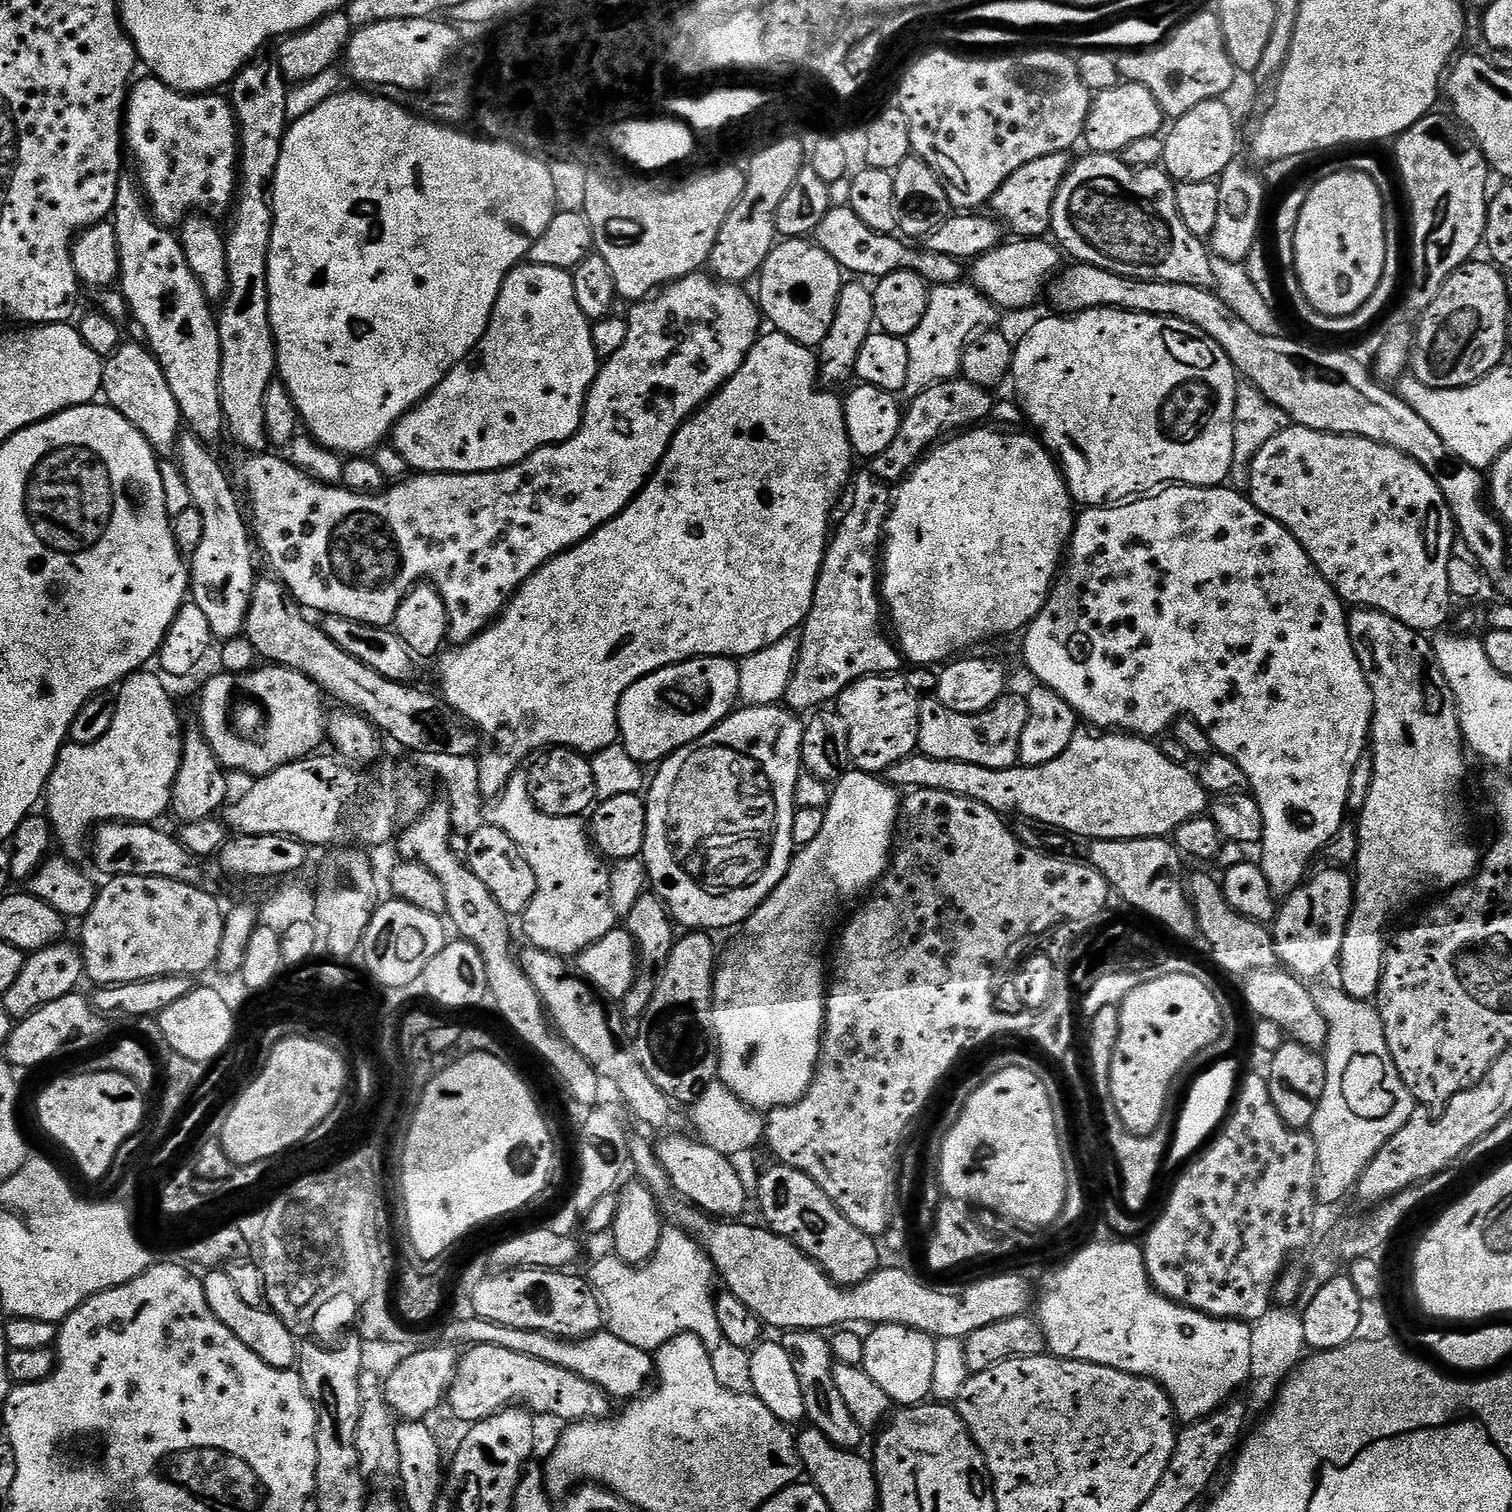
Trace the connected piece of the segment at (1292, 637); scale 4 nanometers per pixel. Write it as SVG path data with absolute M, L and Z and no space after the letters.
M1217 486L1214 488L1191 488L1190 494L1184 496L1184 506L1178 506L1178 512L1168 512L1168 514L1158 514L1154 512L1154 504L1147 498L1136 498L1131 502L1125 502L1115 506L1106 508L1084 508L1083 511L1075 517L1074 527L1072 530L1072 538L1068 541L1066 549L1066 559L1063 561L1062 567L1059 569L1058 575L1052 585L1052 590L1048 594L1048 600L1044 603L1044 609L1032 619L1032 623L1028 625L1024 636L1024 664L1032 671L1032 676L1043 687L1049 688L1052 692L1057 692L1071 708L1076 711L1077 717L1081 721L1084 720L1085 725L1091 726L1096 730L1115 730L1120 734L1131 734L1141 738L1156 738L1159 732L1167 733L1171 729L1173 720L1177 718L1187 717L1189 720L1195 720L1197 726L1202 729L1210 738L1213 749L1219 755L1228 756L1234 762L1238 762L1238 766L1242 770L1242 774L1246 774L1248 779L1248 788L1251 795L1256 797L1258 806L1262 810L1262 822L1264 823L1264 838L1262 847L1259 849L1260 857L1258 863L1261 870L1266 874L1268 885L1272 888L1273 893L1287 894L1293 892L1295 888L1300 887L1305 879L1306 873L1309 871L1308 863L1312 860L1315 852L1323 853L1325 848L1332 839L1338 834L1339 828L1346 823L1344 817L1344 808L1349 807L1348 791L1350 790L1350 778L1352 772L1356 769L1356 763L1361 760L1366 752L1366 741L1370 736L1370 725L1372 723L1372 691L1366 682L1366 674L1362 670L1362 666L1358 662L1358 658L1354 654L1354 646L1350 642L1350 634L1348 633L1348 618L1346 615L1345 605L1339 596L1326 581L1322 578L1322 574L1317 570L1312 560L1306 554L1306 550L1302 545L1294 539L1288 531L1278 522L1274 522L1274 518L1270 518L1266 514L1262 514L1262 510L1258 510L1252 505L1251 499L1243 491L1237 490L1232 486Z

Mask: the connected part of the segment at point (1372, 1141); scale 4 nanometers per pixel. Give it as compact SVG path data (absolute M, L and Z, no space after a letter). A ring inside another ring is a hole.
M1324 982L1315 983L1311 987L1311 998L1314 1001L1314 1006L1317 1007L1322 1018L1326 1022L1327 1028L1327 1042L1324 1043L1322 1054L1325 1058L1326 1064L1326 1082L1323 1086L1322 1098L1316 1104L1314 1118L1310 1125L1310 1135L1314 1146L1316 1147L1317 1162L1316 1162L1316 1198L1321 1205L1336 1204L1344 1195L1351 1193L1355 1189L1357 1181L1360 1180L1361 1174L1369 1162L1374 1158L1374 1154L1378 1154L1378 1150L1382 1150L1382 1146L1386 1146L1386 1142L1394 1134L1398 1134L1398 1130L1402 1130L1402 1126L1406 1126L1406 1122L1413 1119L1416 1110L1416 1103L1413 1096L1406 1090L1405 1083L1402 1082L1401 1076L1398 1074L1397 1066L1393 1062L1392 1055L1389 1052L1389 1047L1386 1046L1385 1030L1382 1027L1382 1018L1379 1011L1371 1001L1364 1001L1355 999L1352 996L1345 994L1344 990L1337 985L1328 986L1320 984Z

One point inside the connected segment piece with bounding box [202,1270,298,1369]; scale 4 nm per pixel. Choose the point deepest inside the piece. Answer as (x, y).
(260, 1329)

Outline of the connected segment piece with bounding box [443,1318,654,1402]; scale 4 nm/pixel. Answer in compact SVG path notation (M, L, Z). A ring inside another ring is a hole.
M471 1319L456 1320L453 1324L446 1325L443 1343L448 1346L502 1346L502 1350L514 1350L514 1354L538 1358L538 1362L548 1362L550 1366L558 1366L570 1374L578 1374L578 1378L586 1378L586 1382L598 1386L609 1398L613 1401L620 1400L619 1402L627 1402L645 1395L654 1376L653 1353L638 1350L638 1346L630 1346L630 1342L614 1338L614 1334L607 1330L598 1331L593 1336L583 1336L581 1340L563 1340L561 1336L551 1336L538 1330L522 1330L514 1326L495 1324L489 1320Z

